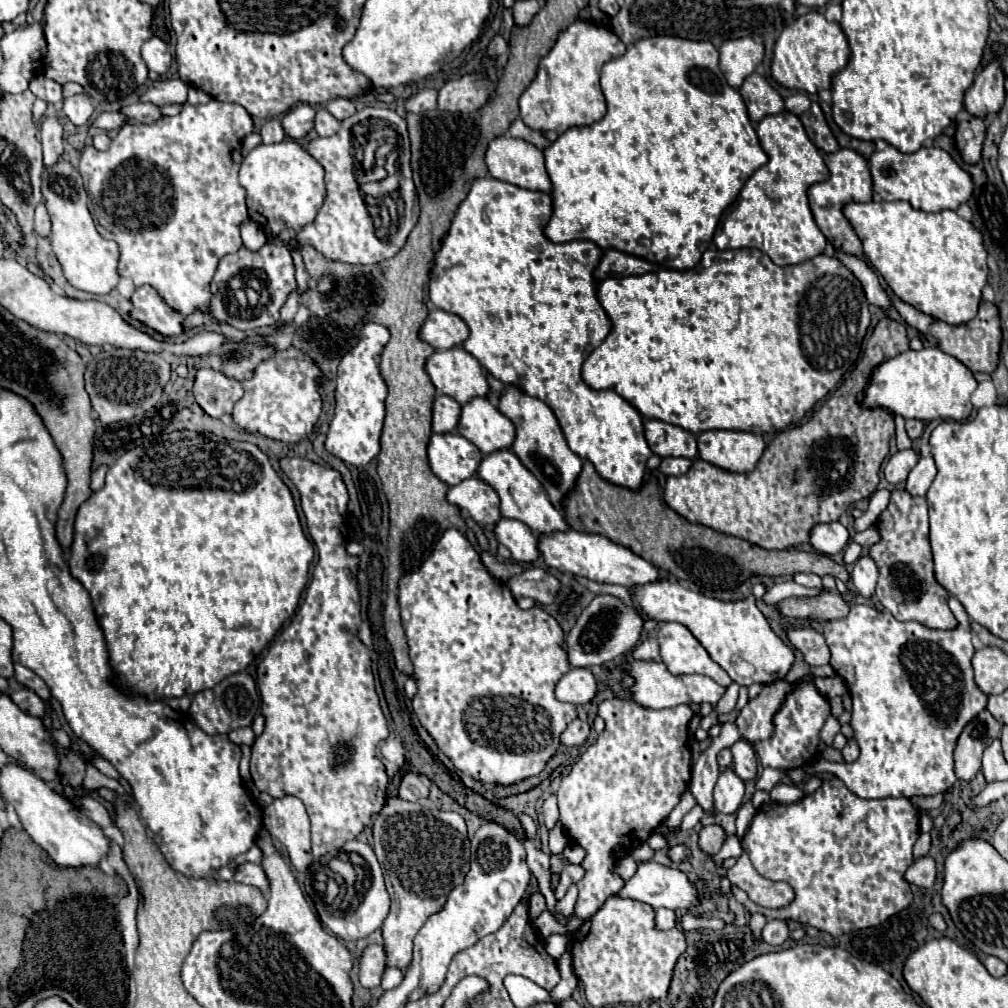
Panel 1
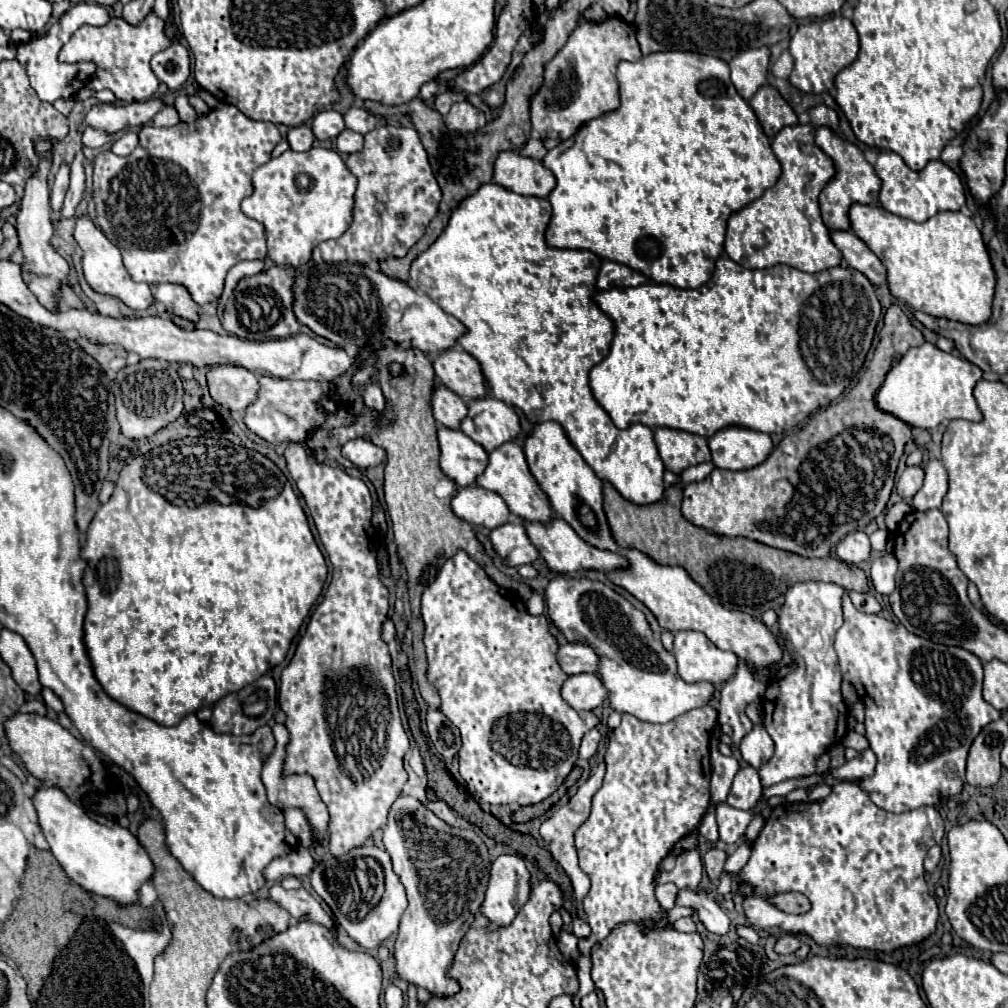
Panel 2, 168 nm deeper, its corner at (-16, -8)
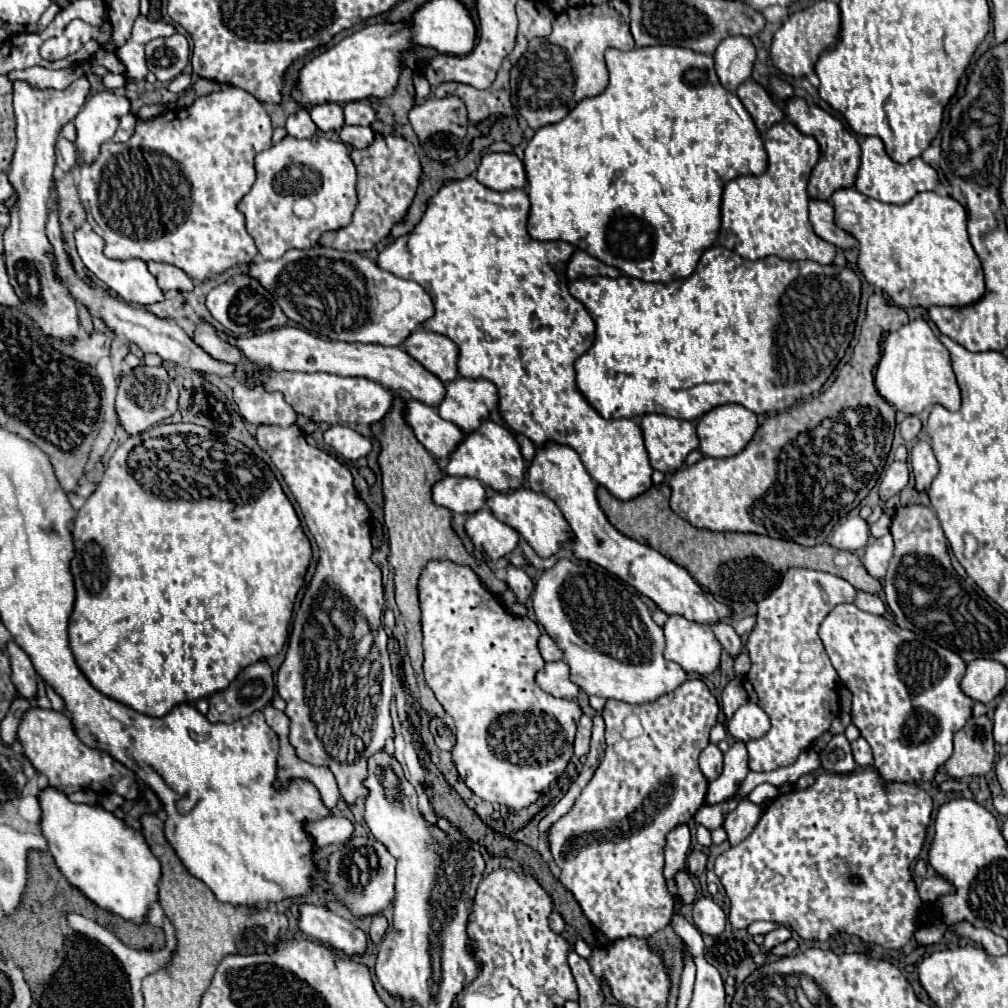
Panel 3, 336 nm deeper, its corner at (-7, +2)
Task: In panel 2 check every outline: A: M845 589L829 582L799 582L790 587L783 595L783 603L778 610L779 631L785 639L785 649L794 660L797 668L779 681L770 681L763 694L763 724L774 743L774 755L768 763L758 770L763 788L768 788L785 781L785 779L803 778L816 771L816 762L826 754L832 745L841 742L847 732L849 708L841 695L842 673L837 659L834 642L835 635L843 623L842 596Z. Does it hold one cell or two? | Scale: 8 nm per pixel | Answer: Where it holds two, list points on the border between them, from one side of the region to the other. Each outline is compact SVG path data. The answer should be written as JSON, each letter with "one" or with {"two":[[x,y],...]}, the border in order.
{"A":"one"}

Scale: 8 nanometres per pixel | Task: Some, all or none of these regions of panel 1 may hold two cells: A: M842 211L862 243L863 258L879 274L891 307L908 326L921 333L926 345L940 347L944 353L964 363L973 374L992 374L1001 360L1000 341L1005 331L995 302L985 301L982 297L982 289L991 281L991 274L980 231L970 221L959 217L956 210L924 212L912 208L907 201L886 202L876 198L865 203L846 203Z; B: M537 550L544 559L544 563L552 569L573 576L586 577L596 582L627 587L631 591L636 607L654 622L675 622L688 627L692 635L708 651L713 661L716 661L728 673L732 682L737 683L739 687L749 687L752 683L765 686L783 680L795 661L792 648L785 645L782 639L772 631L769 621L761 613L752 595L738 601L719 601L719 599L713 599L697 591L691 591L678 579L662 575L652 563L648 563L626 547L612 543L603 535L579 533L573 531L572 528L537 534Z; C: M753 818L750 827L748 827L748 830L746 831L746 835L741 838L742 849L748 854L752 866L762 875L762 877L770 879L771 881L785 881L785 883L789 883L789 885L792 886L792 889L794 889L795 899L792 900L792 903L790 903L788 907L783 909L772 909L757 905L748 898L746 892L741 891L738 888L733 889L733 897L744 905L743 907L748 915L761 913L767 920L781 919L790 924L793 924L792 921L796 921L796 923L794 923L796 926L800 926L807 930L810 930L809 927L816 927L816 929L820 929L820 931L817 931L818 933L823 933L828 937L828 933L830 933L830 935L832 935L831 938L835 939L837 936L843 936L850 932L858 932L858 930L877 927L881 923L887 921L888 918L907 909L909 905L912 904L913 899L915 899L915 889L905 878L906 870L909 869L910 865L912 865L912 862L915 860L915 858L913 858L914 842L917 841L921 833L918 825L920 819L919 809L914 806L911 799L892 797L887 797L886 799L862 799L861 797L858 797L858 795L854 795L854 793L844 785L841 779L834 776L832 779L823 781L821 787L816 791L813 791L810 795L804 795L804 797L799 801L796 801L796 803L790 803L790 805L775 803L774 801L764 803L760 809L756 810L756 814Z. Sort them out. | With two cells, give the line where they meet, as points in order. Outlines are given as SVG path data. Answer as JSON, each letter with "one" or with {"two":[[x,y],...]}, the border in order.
{"A":{"two":[[879,276],[899,298],[949,324],[959,324],[972,318],[983,298]]},"B":{"two":[[662,575],[643,584],[634,584],[628,589]]},"C":"one"}

